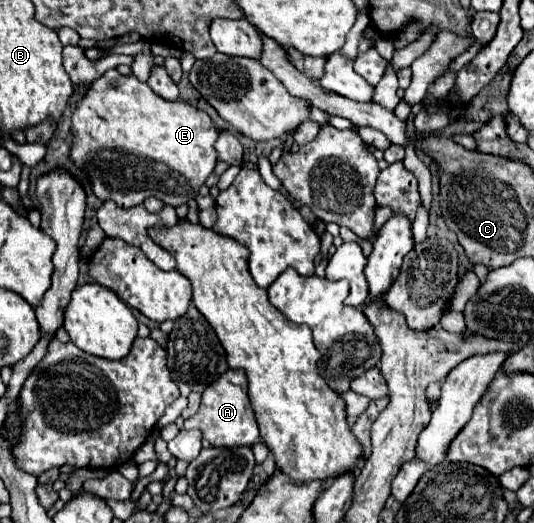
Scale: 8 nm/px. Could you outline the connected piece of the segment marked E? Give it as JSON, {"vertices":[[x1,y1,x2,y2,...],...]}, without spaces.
{"vertices":[[109,69,103,77,91,83,85,97,77,103,71,131,71,159,77,167,87,171,93,193,101,201,115,201,123,207,139,205,145,197,157,197,173,207,185,205,191,197,197,197,199,187,213,173,219,159,215,151,219,129,205,111,183,99,167,101,151,91,151,87,139,81,135,75,121,75,117,69]]}

